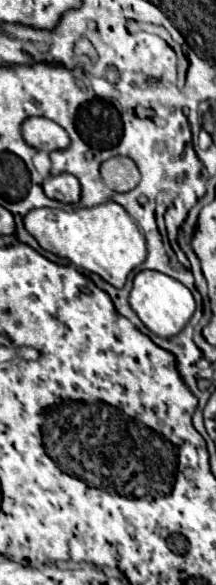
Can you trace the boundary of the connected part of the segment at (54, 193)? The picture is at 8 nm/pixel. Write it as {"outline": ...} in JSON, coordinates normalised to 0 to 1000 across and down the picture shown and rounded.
{"outline":[[[324,296],[241,299],[204,309],[204,330],[231,340],[259,340],[287,347],[361,347],[370,344],[370,313]]]}

